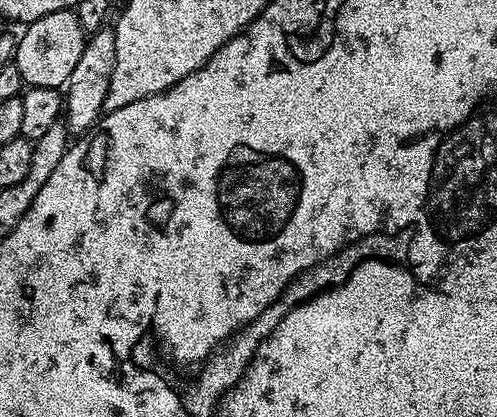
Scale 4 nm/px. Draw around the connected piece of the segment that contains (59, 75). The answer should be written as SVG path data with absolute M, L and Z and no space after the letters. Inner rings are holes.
M75 11L55 12L46 14L46 18L38 18L33 24L23 29L24 37L19 37L16 45L16 64L21 71L21 78L25 85L37 88L63 89L68 83L70 74L74 74L74 66L78 58L82 58L86 34L82 26L78 26Z

